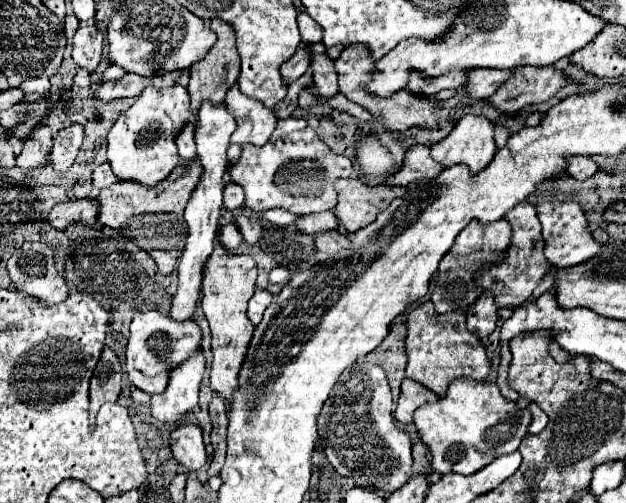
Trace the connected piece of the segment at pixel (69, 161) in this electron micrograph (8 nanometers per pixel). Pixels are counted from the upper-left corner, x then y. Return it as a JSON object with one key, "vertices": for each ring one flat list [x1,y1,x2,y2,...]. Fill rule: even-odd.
{"vertices":[[80,124,66,126,54,136,54,148,50,152,50,164,56,172,66,172,74,164,76,154,82,146,82,138,84,138,84,128]]}

